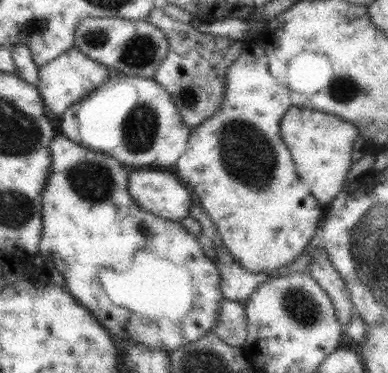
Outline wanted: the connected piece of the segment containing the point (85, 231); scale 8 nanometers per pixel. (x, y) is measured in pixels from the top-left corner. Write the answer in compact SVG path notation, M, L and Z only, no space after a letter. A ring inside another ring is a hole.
M60 134L50 141L49 149L52 155L52 164L45 187L41 192L42 230L37 254L41 254L59 270L65 280L65 290L83 307L86 307L112 336L127 338L127 340L139 342L148 348L164 348L173 351L178 346L194 342L206 333L210 333L211 328L216 326L218 314L220 314L220 301L225 298L220 290L221 276L215 262L203 253L196 236L188 232L178 221L155 216L136 204L127 189L130 172L124 168L123 163L118 162L114 157L101 151L93 151ZM112 250L118 250L124 254L154 252L154 254L168 258L172 264L172 270L174 270L174 266L182 268L180 276L184 276L184 280L188 280L192 284L192 286L186 286L188 292L192 294L190 310L180 312L180 314L172 312L169 319L155 321L150 317L136 314L129 308L114 304L99 279L100 264L112 266L106 262L106 256Z

